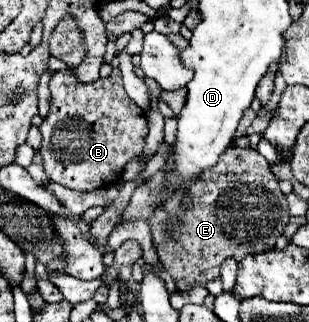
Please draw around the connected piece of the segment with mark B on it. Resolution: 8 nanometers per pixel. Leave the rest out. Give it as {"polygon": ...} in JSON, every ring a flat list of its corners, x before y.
{"polygon":[[63,16,51,34,49,46,51,56,63,60,67,68,51,76,51,112,39,126,43,134,39,154,43,158,45,172,49,180,79,192,91,192,109,186,113,184,117,172,123,170,123,166,139,156,145,148,149,132,145,112,133,100,129,100,119,68,113,68,107,78,99,78,91,84,81,84,75,80,71,70,81,64,83,46,83,32,79,30,75,16]]}

